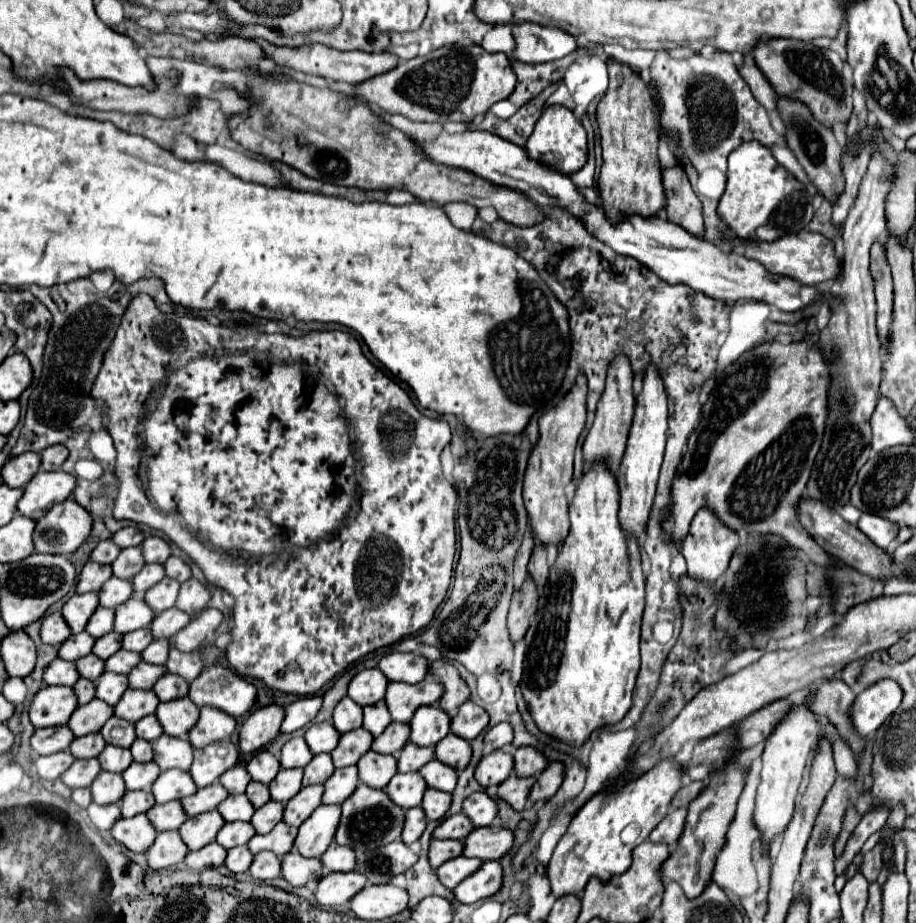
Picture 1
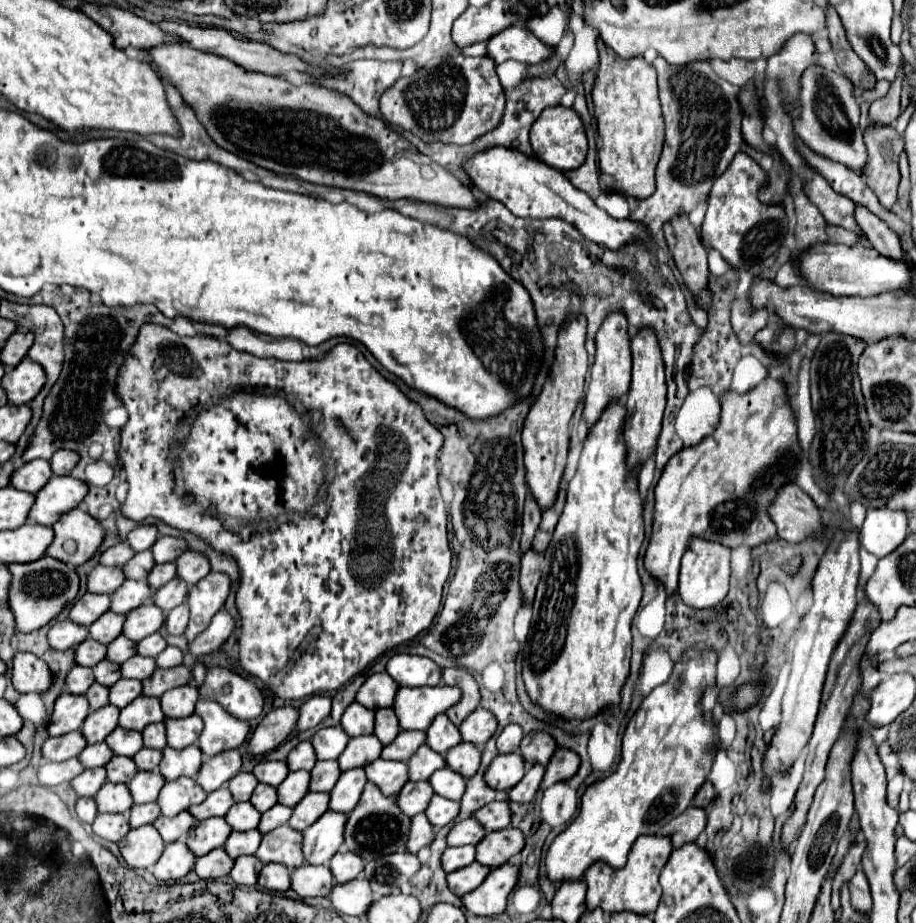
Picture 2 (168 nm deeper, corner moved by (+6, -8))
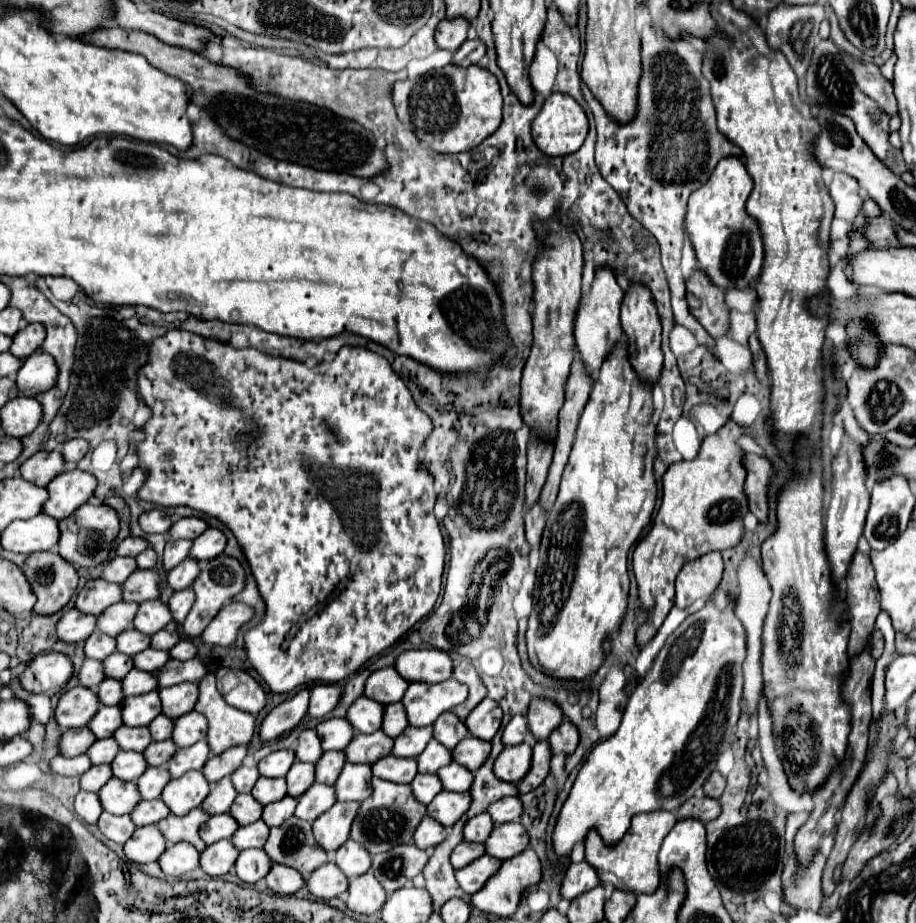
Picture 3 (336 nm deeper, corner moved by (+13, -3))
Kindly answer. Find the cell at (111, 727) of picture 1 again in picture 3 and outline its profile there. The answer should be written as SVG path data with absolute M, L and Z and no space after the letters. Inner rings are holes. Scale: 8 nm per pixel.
M120 726L114 732L114 740L122 750L134 750L134 752L142 752L152 742L150 732L146 728L130 728L130 726Z

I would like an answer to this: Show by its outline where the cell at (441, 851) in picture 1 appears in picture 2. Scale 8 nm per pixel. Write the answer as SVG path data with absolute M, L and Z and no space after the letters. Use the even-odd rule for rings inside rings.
M473 845L447 847L441 861L443 861L443 869L447 873L453 873L453 871L457 871L461 867L467 867L471 861L475 861L475 847Z

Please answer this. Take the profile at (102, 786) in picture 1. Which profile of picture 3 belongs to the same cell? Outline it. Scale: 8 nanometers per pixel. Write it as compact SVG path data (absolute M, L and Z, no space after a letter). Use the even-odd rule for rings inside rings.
M110 778L102 790L98 792L100 802L106 812L110 814L130 814L132 808L138 804L140 794L134 782L124 782L118 778Z

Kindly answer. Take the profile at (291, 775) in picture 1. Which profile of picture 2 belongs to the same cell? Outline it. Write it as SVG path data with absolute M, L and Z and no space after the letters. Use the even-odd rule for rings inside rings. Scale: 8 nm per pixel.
M293 771L287 775L287 779L277 787L279 791L279 803L287 807L295 807L305 793L309 791L309 771Z

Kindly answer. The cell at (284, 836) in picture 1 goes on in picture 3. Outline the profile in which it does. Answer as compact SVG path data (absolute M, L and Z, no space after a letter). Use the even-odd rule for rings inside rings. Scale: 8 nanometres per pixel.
M292 816L282 826L270 828L264 852L272 862L292 866L302 876L308 876L312 870L328 862L326 852L316 844L310 826L310 822Z

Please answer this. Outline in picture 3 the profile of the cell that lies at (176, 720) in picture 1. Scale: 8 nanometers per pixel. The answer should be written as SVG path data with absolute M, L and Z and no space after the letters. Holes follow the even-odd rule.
M192 710L192 712L174 720L172 740L176 742L178 748L192 746L194 742L198 742L202 738L206 738L206 720L200 712Z

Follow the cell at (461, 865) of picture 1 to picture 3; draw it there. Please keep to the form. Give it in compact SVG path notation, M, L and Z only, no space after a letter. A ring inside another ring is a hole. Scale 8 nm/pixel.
M484 854L484 856L480 856L478 860L470 862L468 866L456 870L456 882L458 882L458 886L460 886L466 894L474 894L474 892L478 892L478 890L484 886L484 882L500 868L500 864L502 864L500 860Z

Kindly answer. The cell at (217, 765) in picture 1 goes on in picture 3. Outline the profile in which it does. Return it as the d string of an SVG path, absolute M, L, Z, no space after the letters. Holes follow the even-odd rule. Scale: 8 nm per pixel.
M234 746L224 750L224 754L218 756L210 756L208 762L202 768L202 774L208 778L210 784L218 782L224 776L230 776L244 760L246 756L246 746Z

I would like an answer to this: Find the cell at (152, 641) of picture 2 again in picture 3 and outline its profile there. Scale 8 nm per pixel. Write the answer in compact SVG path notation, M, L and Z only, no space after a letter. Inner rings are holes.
M160 630L160 632L152 634L150 648L156 648L156 650L170 650L178 640L180 640L180 634L178 634L178 632L174 632L174 630Z

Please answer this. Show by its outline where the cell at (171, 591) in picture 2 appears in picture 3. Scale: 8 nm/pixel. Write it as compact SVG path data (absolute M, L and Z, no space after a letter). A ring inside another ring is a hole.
M186 558L180 566L172 568L166 574L166 582L174 592L178 592L192 586L192 582L196 580L196 574L198 574L198 562L194 558Z

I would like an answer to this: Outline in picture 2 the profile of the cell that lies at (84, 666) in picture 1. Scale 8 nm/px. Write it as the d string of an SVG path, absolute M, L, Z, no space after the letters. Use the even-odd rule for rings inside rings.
M103 659L103 663L95 665L93 667L95 671L95 681L101 683L101 685L115 685L119 679L121 679L121 671L119 671L119 665L117 663L109 663L107 659Z

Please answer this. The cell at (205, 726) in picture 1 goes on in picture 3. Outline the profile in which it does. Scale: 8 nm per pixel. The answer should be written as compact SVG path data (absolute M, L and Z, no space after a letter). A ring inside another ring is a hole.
M208 672L198 682L200 694L196 702L196 712L204 714L208 720L206 740L212 754L222 754L226 748L248 744L254 736L256 718L248 712L240 712L224 702L216 690L216 678Z

